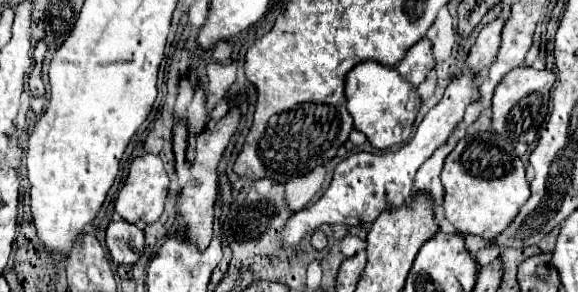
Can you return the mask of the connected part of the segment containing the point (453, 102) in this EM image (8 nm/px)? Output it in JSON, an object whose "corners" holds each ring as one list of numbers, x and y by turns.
{"corners":[[465,70,459,78,455,78,447,86,441,102,427,112,427,116,417,126,417,132,415,132,415,136,411,138,411,142,407,146,399,148,397,152,385,152,381,156,373,154,373,152,357,152,357,154,351,154,349,158,345,158,335,168,333,182,323,192,323,196,313,206,295,212,285,222,283,238,281,238,283,248,297,246,305,234,311,234,315,228,319,228,323,224,345,224,345,226,363,224,363,226,371,226,373,220,377,220,377,216,381,212,389,212,389,210,399,208,401,204,405,204,405,200,411,196,413,176,417,174,417,168,421,168,421,164,425,160,429,160,429,156,439,146,443,146,445,140,449,140,453,128,457,128,457,124,463,120,465,108,469,104,477,102,479,98,481,96,479,96,477,72]]}

